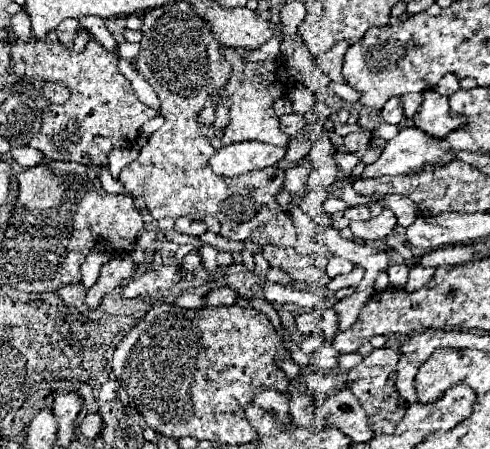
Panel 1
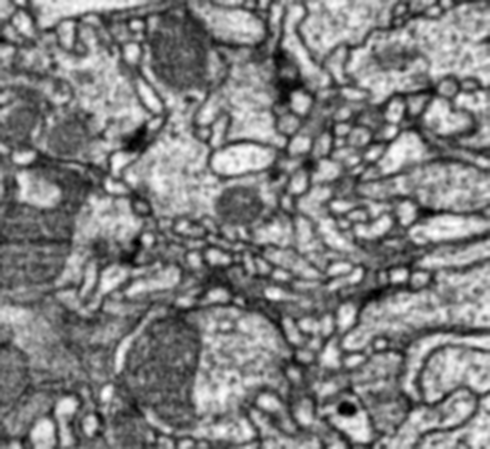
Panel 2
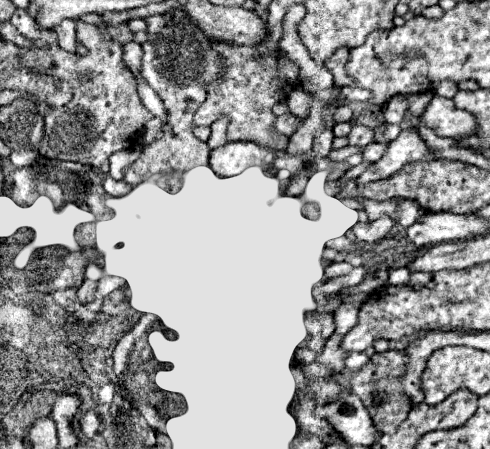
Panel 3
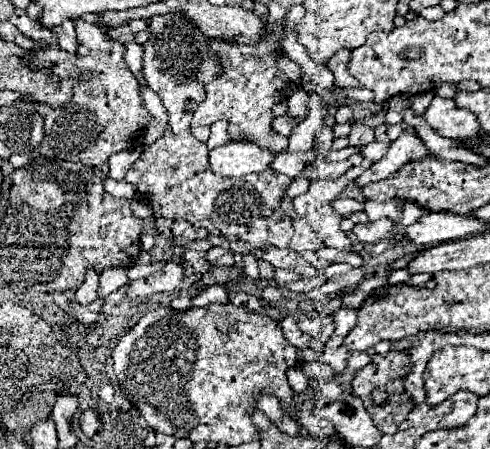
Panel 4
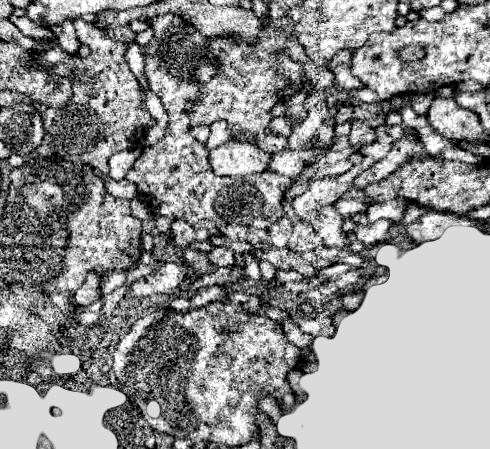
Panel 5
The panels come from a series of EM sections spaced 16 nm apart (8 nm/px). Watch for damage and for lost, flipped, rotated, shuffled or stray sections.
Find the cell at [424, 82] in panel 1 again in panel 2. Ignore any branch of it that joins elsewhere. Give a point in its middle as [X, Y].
[473, 42]

